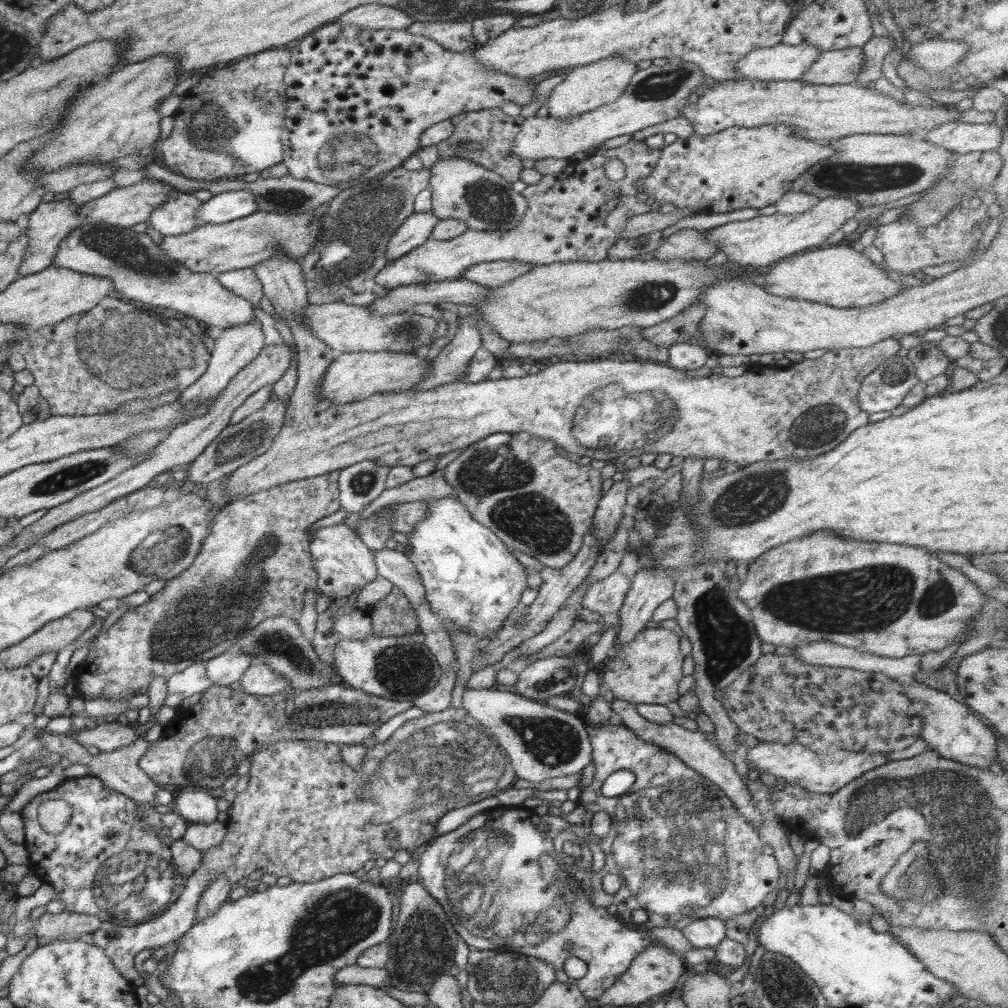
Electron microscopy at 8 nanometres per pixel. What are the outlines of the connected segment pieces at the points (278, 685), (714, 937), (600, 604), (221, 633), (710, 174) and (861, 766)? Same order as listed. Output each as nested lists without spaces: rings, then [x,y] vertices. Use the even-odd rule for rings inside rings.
[[[253,663],[239,680],[243,690],[251,695],[274,696],[289,686],[288,679],[264,663]]]
[[[702,917],[681,928],[684,936],[695,948],[712,948],[716,946],[727,933],[729,926],[724,925],[724,919],[714,917]]]
[[[615,571],[603,580],[593,581],[586,589],[581,604],[584,609],[598,612],[602,617],[606,614],[619,614],[630,583],[631,577]]]
[[[340,471],[327,473],[326,475],[313,476],[309,479],[298,479],[290,481],[268,490],[249,494],[238,500],[230,501],[215,516],[214,522],[211,524],[211,531],[203,540],[200,552],[196,555],[194,562],[178,576],[171,578],[165,582],[165,586],[156,594],[151,596],[150,600],[142,606],[130,607],[129,610],[120,617],[112,626],[105,631],[100,631],[93,640],[92,646],[89,649],[87,659],[80,665],[78,669],[73,670],[73,679],[75,680],[75,692],[78,700],[91,698],[106,698],[111,701],[122,701],[138,694],[146,694],[146,688],[152,686],[154,676],[158,678],[170,678],[176,672],[182,672],[195,662],[206,662],[223,652],[226,652],[230,647],[235,646],[241,636],[244,636],[248,629],[255,628],[267,618],[274,616],[291,616],[294,620],[298,620],[302,614],[304,607],[304,595],[308,590],[313,590],[316,595],[321,592],[317,589],[318,573],[313,565],[313,560],[310,554],[310,543],[314,538],[314,531],[310,532],[308,528],[320,518],[330,516],[337,510],[341,509],[339,501],[339,481]]]
[[[766,124],[756,128],[731,127],[706,136],[698,136],[692,133],[688,138],[676,139],[672,144],[666,145],[662,148],[656,168],[654,168],[651,174],[646,177],[645,186],[641,189],[641,194],[650,203],[656,202],[655,204],[658,204],[659,206],[666,203],[672,203],[678,209],[687,208],[691,211],[702,212],[704,214],[730,212],[745,207],[760,209],[764,208],[764,206],[778,202],[778,199],[782,198],[782,195],[789,190],[791,182],[796,180],[796,178],[798,178],[807,168],[814,166],[814,164],[821,160],[826,160],[827,158],[834,156],[836,153],[834,147],[831,147],[824,142],[821,143],[799,137],[793,128],[782,126],[782,124]]]
[[[761,741],[749,748],[747,760],[760,772],[768,772],[776,777],[784,778],[787,783],[805,788],[810,792],[830,794],[844,788],[851,780],[862,776],[865,772],[887,763],[884,753],[859,753],[847,750],[833,753],[817,753],[807,746],[798,743],[784,744]]]

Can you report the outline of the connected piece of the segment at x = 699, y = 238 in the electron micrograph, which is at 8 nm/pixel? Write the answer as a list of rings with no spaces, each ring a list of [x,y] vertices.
[[[684,228],[661,241],[654,259],[669,261],[684,259],[687,261],[705,261],[717,253],[719,248],[709,243],[705,236],[709,230]]]

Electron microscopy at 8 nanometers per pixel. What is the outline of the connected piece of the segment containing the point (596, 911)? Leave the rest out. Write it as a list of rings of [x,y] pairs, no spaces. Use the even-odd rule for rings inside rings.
[[[577,866],[574,868],[574,872],[566,868],[567,878],[582,883],[581,889],[584,888],[582,894],[585,902],[572,906],[571,914],[573,915],[561,931],[550,934],[550,936],[540,940],[538,944],[525,946],[517,951],[519,954],[534,956],[538,960],[551,964],[555,968],[556,981],[574,983],[588,1000],[598,998],[607,988],[610,988],[610,985],[614,984],[614,981],[630,966],[630,963],[644,948],[659,945],[657,940],[652,940],[648,933],[627,928],[613,913],[613,910],[593,906],[591,872],[591,870],[587,872]],[[566,944],[573,945],[572,950],[568,950]],[[572,956],[586,962],[588,967],[587,973],[580,979],[573,979],[564,973],[564,962]]]

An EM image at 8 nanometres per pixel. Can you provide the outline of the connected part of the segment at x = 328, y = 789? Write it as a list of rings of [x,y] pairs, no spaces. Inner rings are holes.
[[[450,707],[442,712],[427,712],[427,714],[422,717],[407,720],[397,728],[395,733],[393,733],[387,741],[382,743],[378,742],[374,747],[367,749],[364,760],[362,761],[361,770],[354,770],[342,760],[342,757],[340,756],[340,747],[336,743],[320,742],[314,739],[294,739],[270,743],[269,745],[266,745],[266,748],[262,749],[262,751],[254,753],[249,771],[250,780],[247,788],[239,792],[234,802],[232,802],[230,808],[232,814],[230,814],[229,819],[226,821],[227,834],[224,841],[222,841],[219,846],[210,848],[203,853],[203,859],[200,862],[200,865],[192,875],[188,876],[186,888],[184,888],[182,895],[180,895],[174,904],[171,904],[169,908],[164,910],[161,916],[158,914],[156,918],[148,920],[147,915],[143,914],[137,923],[127,923],[121,918],[114,918],[106,921],[101,920],[92,914],[78,914],[77,912],[68,912],[66,910],[60,914],[52,914],[46,911],[39,919],[34,921],[34,931],[38,938],[38,945],[48,945],[48,943],[52,941],[85,941],[87,944],[102,948],[106,956],[112,961],[112,964],[118,969],[118,972],[121,972],[121,975],[125,976],[130,984],[133,984],[136,987],[144,985],[144,977],[140,975],[140,972],[132,968],[132,966],[134,966],[133,962],[136,955],[146,949],[159,949],[160,947],[166,946],[170,947],[174,941],[178,941],[182,938],[184,933],[193,925],[193,922],[196,921],[195,908],[197,907],[198,899],[202,892],[208,888],[208,884],[210,884],[212,880],[216,882],[218,879],[224,879],[228,880],[231,885],[237,886],[238,882],[243,878],[248,878],[248,876],[256,870],[262,870],[265,874],[273,874],[277,877],[290,877],[294,883],[310,883],[312,881],[320,881],[327,877],[338,875],[339,873],[354,874],[358,870],[363,869],[363,866],[367,861],[377,857],[392,859],[394,853],[401,849],[417,854],[425,847],[425,845],[437,837],[436,825],[440,818],[447,812],[463,808],[463,806],[475,804],[475,802],[480,802],[486,798],[495,797],[496,794],[502,792],[504,789],[512,787],[516,780],[518,780],[508,753],[491,735],[491,730],[483,727],[462,707],[458,709]],[[390,828],[394,828],[394,830],[398,832],[398,835],[392,840],[386,840],[384,836],[386,836],[386,832],[388,832]]]

